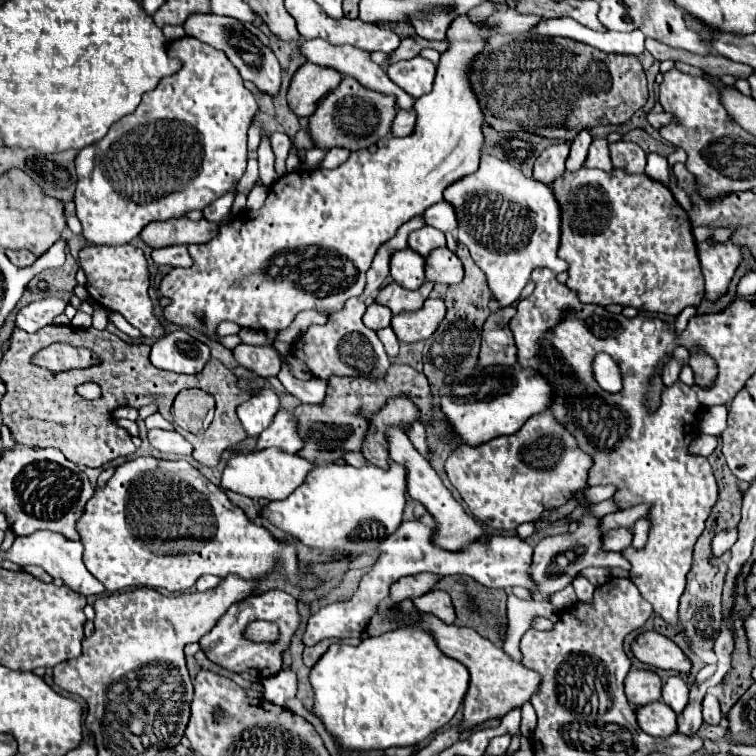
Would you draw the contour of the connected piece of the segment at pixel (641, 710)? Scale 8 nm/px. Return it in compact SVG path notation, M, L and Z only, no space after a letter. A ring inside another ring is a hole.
M662 701L638 707L636 721L652 737L670 737L676 733L676 713Z

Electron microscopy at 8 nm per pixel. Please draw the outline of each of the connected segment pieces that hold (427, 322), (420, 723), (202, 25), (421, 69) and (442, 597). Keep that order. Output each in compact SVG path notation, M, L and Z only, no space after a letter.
M428 299L422 309L406 311L392 317L392 329L396 337L404 343L416 343L428 339L446 315L442 299Z
M398 627L394 631L388 631L388 633L380 635L380 637L368 637L368 639L364 639L356 647L346 645L346 643L334 643L334 645L330 645L330 649L316 663L316 667L312 667L312 671L310 671L310 683L314 687L314 715L322 719L326 731L334 737L334 741L336 741L338 747L344 747L344 749L388 749L388 747L418 745L420 741L428 739L438 729L442 729L456 715L458 707L464 701L464 695L468 691L468 669L460 661L454 661L454 659L450 659L448 655L442 653L438 649L438 645L436 645L436 641L434 641L434 637L432 637L430 631L420 629L420 627Z
M190 15L188 21L184 23L184 29L190 37L196 37L206 45L224 51L244 81L252 81L262 93L270 95L272 99L278 95L282 73L276 55L268 47L264 47L258 41L258 37L252 35L240 21L232 17L220 17L220 15Z
M416 55L414 59L392 63L386 73L400 89L404 89L410 97L418 99L424 93L430 93L434 75L436 75L436 67L422 55Z
M432 589L428 595L416 597L414 599L414 607L420 613L432 613L432 615L436 615L438 619L442 619L448 625L454 623L454 619L456 619L450 595L446 591L440 591L440 589Z

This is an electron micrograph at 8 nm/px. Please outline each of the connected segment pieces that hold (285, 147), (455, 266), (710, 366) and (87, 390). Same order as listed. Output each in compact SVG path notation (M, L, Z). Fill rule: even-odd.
M272 133L272 149L274 149L274 155L276 155L276 173L278 175L284 175L287 173L284 169L284 161L290 153L290 139L286 133Z
M436 247L432 255L426 257L426 279L432 283L454 285L464 277L460 259L448 247Z
M698 347L688 349L690 351L690 367L694 371L694 381L700 387L712 387L712 383L716 381L716 361L710 355L704 355L704 351L700 351Z
M84 383L84 385L80 385L76 391L78 391L78 395L82 395L84 399L98 399L98 397L100 397L100 387L94 385L94 383Z

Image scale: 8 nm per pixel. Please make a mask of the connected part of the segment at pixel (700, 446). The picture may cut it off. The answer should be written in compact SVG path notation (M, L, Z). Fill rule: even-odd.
M698 435L692 443L690 443L690 447L688 447L688 451L692 453L692 455L702 455L702 457L708 457L714 449L716 449L716 437L712 437L712 435Z

